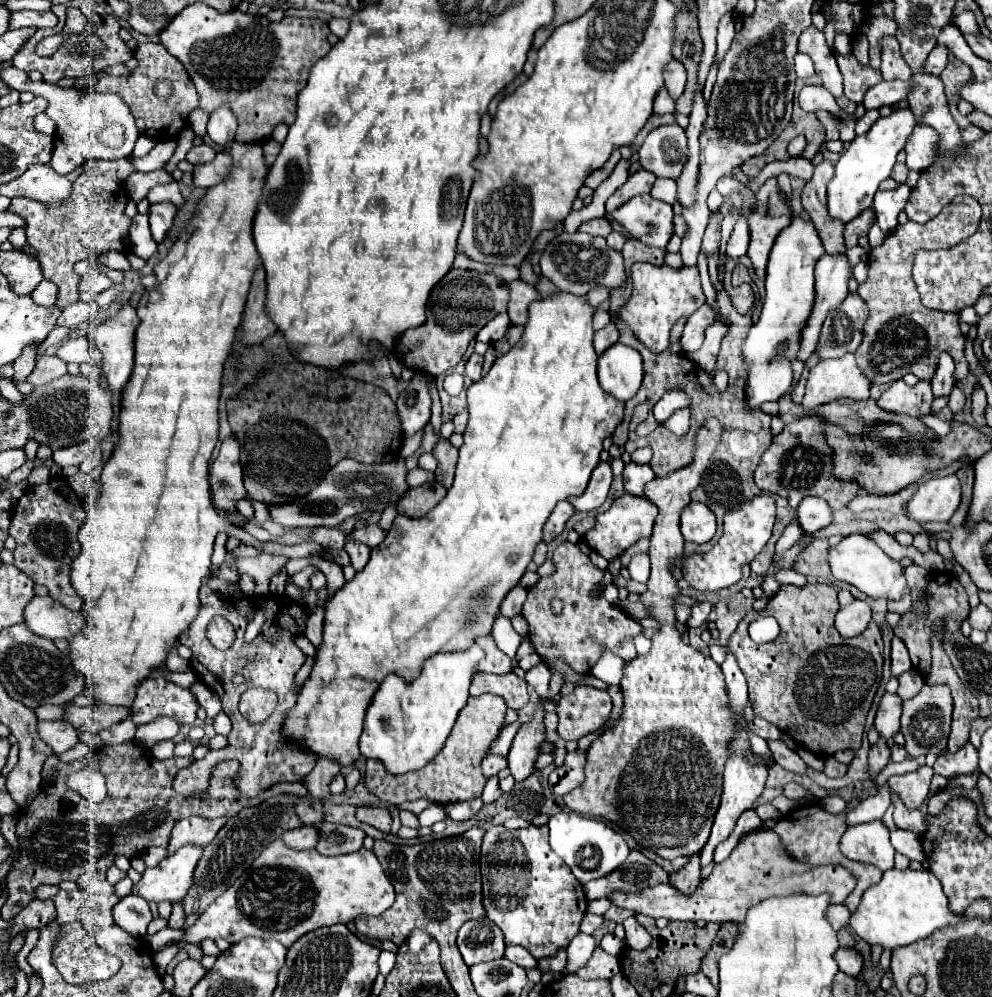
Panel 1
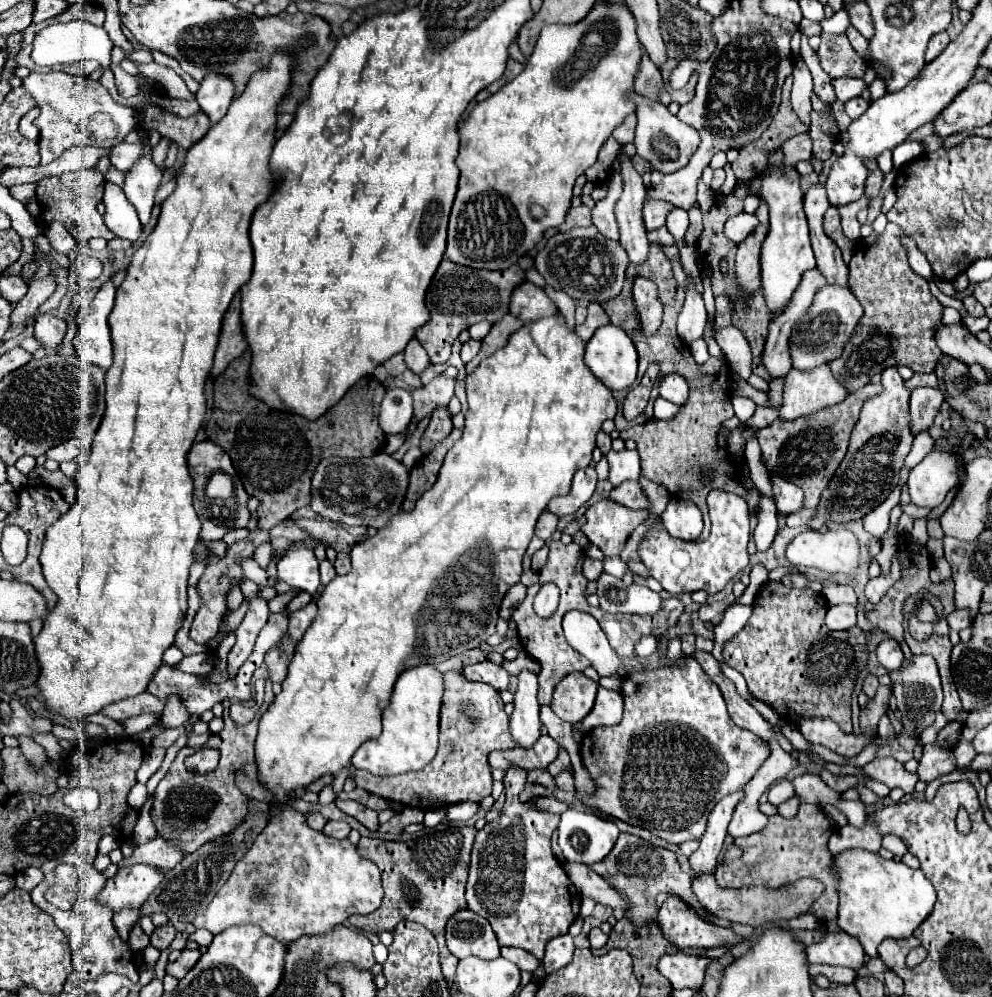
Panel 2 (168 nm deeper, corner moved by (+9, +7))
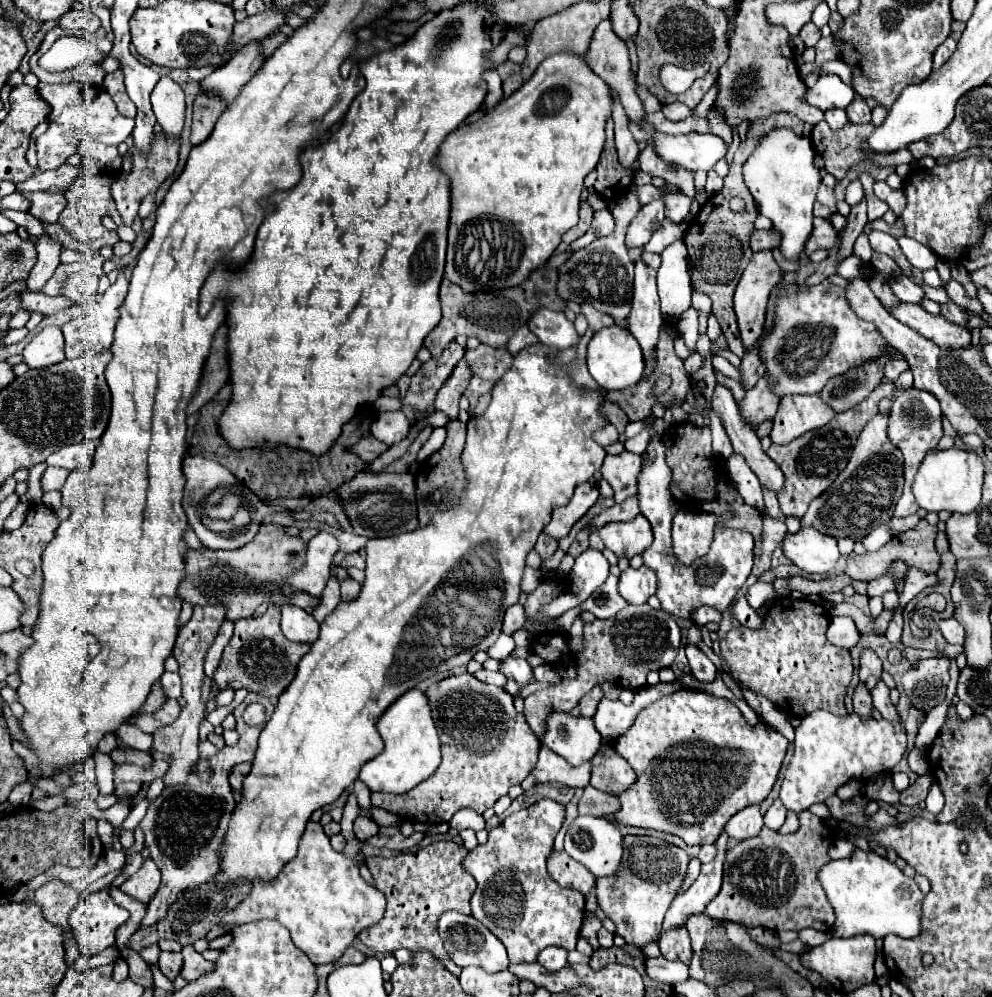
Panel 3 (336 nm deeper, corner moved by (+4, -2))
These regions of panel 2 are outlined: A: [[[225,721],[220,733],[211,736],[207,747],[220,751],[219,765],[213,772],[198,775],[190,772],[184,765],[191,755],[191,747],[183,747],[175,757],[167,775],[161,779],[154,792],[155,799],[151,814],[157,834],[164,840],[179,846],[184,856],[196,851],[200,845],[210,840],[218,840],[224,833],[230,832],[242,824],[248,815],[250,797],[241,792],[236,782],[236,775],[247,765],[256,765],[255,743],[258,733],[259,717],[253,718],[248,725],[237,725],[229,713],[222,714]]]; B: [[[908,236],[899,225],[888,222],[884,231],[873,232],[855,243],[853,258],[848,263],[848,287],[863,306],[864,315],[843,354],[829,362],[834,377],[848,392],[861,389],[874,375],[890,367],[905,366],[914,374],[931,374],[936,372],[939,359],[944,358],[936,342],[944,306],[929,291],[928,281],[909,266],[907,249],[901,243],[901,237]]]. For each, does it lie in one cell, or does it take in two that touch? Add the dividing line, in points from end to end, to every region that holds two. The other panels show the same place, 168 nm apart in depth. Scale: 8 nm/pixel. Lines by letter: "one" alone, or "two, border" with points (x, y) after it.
A: one
B: one

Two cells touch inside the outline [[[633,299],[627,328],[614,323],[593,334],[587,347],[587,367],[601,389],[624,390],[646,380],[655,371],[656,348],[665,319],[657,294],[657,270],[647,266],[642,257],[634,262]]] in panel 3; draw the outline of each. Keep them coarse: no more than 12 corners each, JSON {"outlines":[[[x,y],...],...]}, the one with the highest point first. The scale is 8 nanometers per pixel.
{"outlines":[[[634,262],[627,330],[642,350],[639,382],[655,371],[662,317],[657,270]],[[614,323],[593,334],[587,367],[601,389],[639,384],[639,342]]]}

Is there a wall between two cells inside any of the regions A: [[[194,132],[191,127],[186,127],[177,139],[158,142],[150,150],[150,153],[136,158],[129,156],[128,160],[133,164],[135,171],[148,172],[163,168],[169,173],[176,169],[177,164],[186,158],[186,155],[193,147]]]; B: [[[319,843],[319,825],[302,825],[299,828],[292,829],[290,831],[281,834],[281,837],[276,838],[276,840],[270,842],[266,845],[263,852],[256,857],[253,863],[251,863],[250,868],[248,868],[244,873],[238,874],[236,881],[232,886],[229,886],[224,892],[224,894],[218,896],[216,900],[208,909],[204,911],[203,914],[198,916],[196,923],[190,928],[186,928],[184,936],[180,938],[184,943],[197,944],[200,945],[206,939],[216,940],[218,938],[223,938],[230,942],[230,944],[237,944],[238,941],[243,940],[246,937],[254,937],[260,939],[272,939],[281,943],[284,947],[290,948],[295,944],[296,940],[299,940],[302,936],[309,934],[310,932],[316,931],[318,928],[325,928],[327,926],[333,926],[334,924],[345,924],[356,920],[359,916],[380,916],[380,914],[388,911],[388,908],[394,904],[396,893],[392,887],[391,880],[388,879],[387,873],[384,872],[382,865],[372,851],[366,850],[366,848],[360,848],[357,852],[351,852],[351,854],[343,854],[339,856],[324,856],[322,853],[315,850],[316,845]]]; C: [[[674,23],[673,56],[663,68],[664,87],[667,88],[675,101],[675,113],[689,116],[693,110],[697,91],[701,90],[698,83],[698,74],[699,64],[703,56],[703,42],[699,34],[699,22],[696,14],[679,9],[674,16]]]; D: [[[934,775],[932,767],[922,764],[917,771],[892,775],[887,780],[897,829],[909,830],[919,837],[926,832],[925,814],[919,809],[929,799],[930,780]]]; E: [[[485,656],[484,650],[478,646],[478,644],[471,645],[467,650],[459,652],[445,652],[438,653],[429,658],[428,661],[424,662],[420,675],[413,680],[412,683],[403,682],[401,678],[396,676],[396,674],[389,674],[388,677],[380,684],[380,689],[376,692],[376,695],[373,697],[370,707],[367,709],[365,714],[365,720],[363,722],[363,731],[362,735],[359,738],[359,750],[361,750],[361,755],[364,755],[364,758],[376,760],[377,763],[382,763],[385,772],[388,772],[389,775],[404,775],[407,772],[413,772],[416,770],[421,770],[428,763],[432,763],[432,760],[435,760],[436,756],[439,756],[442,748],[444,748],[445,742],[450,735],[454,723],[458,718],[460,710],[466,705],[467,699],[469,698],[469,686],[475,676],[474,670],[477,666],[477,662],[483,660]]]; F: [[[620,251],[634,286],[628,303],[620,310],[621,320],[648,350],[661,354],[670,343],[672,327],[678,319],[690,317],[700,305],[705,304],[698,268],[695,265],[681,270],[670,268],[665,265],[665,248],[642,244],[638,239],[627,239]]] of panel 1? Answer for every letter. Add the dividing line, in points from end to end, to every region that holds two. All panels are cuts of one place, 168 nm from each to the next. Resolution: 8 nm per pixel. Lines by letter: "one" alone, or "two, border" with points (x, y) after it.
A: two, border (176, 140), (176, 146), (171, 158), (164, 166)
B: two, border (281, 837), (291, 847), (314, 849)
C: two, border (673, 56), (684, 66), (686, 73), (683, 91), (674, 100)
D: two, border (890, 790), (908, 808), (918, 809)
E: one
F: two, border (665, 266), (635, 262), (630, 267), (629, 272)

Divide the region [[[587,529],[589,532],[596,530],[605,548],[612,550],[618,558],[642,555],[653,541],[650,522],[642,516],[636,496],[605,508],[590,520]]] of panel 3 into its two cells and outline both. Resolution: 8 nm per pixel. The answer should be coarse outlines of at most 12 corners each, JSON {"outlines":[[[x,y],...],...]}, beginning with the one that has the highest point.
{"outlines":[[[636,496],[605,508],[587,525],[589,532],[640,514]],[[642,513],[597,530],[618,558],[642,555],[653,531]]]}

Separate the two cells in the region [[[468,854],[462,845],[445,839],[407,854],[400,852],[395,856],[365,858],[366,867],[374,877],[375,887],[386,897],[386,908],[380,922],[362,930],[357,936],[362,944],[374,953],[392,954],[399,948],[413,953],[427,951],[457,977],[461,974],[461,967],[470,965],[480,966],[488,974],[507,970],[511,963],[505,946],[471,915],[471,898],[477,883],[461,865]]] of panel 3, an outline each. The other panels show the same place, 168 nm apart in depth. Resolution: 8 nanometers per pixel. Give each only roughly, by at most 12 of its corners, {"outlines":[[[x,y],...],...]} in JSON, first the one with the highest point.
{"outlines":[[[445,839],[365,858],[386,897],[357,936],[374,953],[427,951],[459,977],[437,921],[471,915],[468,854]],[[472,915],[438,917],[437,934],[458,967],[488,974],[511,964],[502,942]]]}

